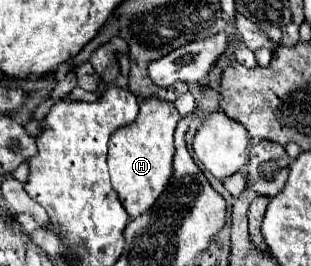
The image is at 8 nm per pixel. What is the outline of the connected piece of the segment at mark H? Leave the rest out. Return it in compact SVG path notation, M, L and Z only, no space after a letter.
M149 97L141 101L139 115L133 123L119 127L109 141L109 173L113 189L119 193L119 199L129 213L129 217L141 215L145 209L153 207L157 197L163 193L169 177L173 173L173 133L181 115L173 103Z

